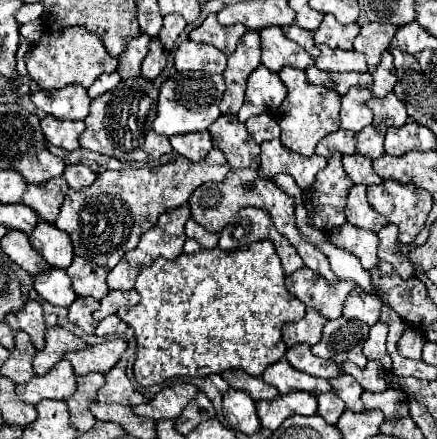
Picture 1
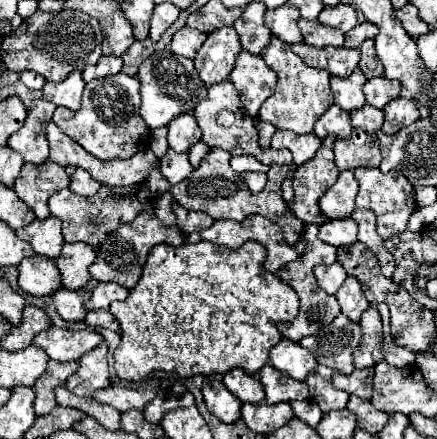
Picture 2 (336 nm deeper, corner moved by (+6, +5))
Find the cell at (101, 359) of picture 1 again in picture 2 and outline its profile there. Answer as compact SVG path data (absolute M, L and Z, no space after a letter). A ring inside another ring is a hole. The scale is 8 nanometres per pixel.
M51 326L33 338L33 344L43 348L51 360L71 362L79 360L89 350L97 348L103 342L103 336L85 328L85 330L63 330Z

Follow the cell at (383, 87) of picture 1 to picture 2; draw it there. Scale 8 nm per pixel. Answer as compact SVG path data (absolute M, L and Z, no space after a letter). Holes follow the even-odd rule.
M365 40L361 44L361 62L359 62L359 68L363 70L363 74L367 78L375 78L375 76L381 76L383 74L383 64L377 60L377 54L375 54L375 42L373 40Z

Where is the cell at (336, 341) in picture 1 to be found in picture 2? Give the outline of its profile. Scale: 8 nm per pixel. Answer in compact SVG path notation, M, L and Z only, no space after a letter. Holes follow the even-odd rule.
M339 314L321 332L303 338L299 344L313 352L319 364L349 374L355 370L353 352L361 342L361 326L351 322L345 314Z

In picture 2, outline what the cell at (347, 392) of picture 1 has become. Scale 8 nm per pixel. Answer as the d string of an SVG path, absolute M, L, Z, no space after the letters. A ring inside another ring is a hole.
M317 366L317 368L305 378L305 384L309 386L311 400L313 400L315 404L319 404L319 408L323 410L323 414L327 414L327 412L331 412L331 410L343 410L343 408L347 406L347 400L349 400L349 394L345 394L343 390L333 388L333 384L331 384L331 374L333 374L331 368Z

